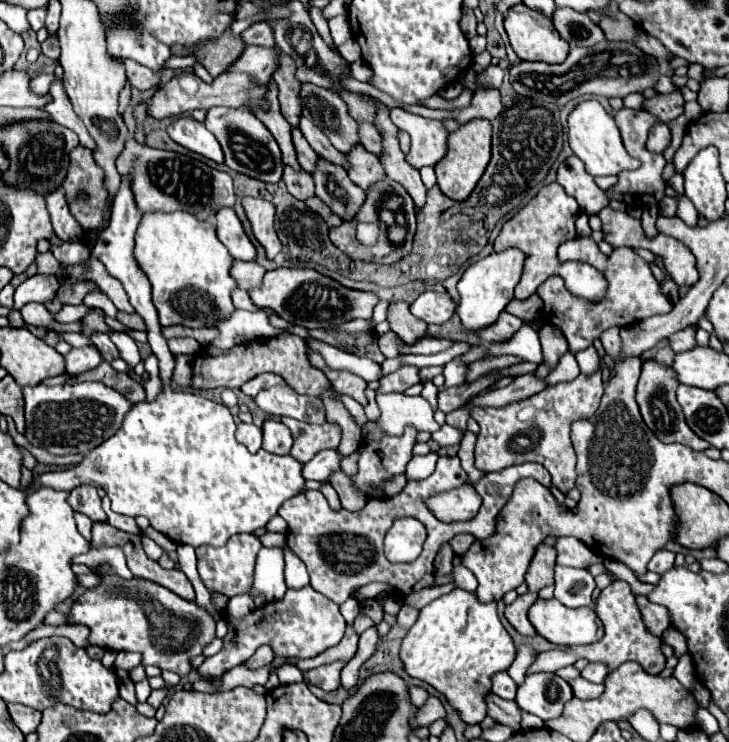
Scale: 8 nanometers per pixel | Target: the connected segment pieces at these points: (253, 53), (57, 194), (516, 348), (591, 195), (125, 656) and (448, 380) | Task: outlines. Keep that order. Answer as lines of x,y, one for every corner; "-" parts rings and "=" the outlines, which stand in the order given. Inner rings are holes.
246,46
244,54
230,66
230,72
246,72
260,84
268,84
280,66
280,54
276,48
=
60,188
50,192
50,196
46,196
46,206
48,206
48,212
52,216
54,232
56,232
56,236
60,240
64,240
64,242
82,240
82,228
74,220
74,216
70,214
66,198
64,198
64,192
=
524,324
512,340
508,340
508,344
492,344
488,346
484,358
496,358
502,354
514,354
520,356
522,360
534,362
534,364
542,364
544,356
542,356
542,348
540,348
540,340
538,340
538,332
=
570,156
558,168
558,184
580,204
580,210
586,214
598,214
610,204
610,198
600,190
594,178
584,170
584,164
=
118,652
116,662
114,662
116,668
124,668
124,670
132,670
138,664
140,664
140,656
138,654
130,654
130,652
=
459,357
447,363
443,370
445,383
438,388
438,393
446,390
448,387
458,386
465,383
465,373
467,365
464,364

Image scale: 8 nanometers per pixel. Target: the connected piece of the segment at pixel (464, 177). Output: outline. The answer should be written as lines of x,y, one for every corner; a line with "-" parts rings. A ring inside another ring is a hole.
470,120
462,124
456,132
448,138
448,152
446,156
436,164
436,176
438,176
438,188
444,196
462,202
470,192
476,188
478,180
482,178
482,172
486,170
490,162
490,138
492,138
492,126
488,120

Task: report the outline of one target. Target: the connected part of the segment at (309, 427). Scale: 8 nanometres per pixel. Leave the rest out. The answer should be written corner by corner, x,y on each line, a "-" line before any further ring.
286,416
282,418
282,422
290,428
292,438
294,438
290,456
294,456
294,460
302,464
312,460
320,450
336,448
340,442
340,428
336,424
316,426
316,424
304,424

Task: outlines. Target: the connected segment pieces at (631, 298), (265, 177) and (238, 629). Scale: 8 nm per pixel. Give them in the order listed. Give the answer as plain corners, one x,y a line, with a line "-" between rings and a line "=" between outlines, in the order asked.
578,236
578,238
566,240
558,248
558,260
560,262
564,262
564,260
586,262
586,264
594,266
598,272
602,272
608,282
606,294
600,302
576,298
572,292
568,292
568,288
564,286
564,280
560,276
550,276
544,284
538,286
536,294
544,302
540,316
546,324
552,324
562,330
562,334
568,340
570,352
578,352
578,350
592,346
592,342
600,336
600,332
610,326
618,326
618,328
630,326
648,316
668,314
672,310
672,302
662,294
660,284
656,282
656,278
650,270
650,264
644,258
640,258
632,248
616,248
616,250
612,250
610,256
604,256
592,238
=
210,108
204,126
216,136
224,150
224,164
240,174
246,174
254,180
262,180
266,184
278,184
282,178
282,158
280,158
280,148
266,132
262,122
254,116
250,108
=
304,586
300,590
286,590
282,600
268,602
242,618
230,618
228,608
224,608
224,618
228,624
228,634
224,636
222,650
216,656
206,658
196,670
200,678
208,682
222,680
224,672
238,664
244,664
264,644
268,644
274,650
276,658
314,658
324,650
336,646
344,636
346,628
338,604
316,592
312,586

